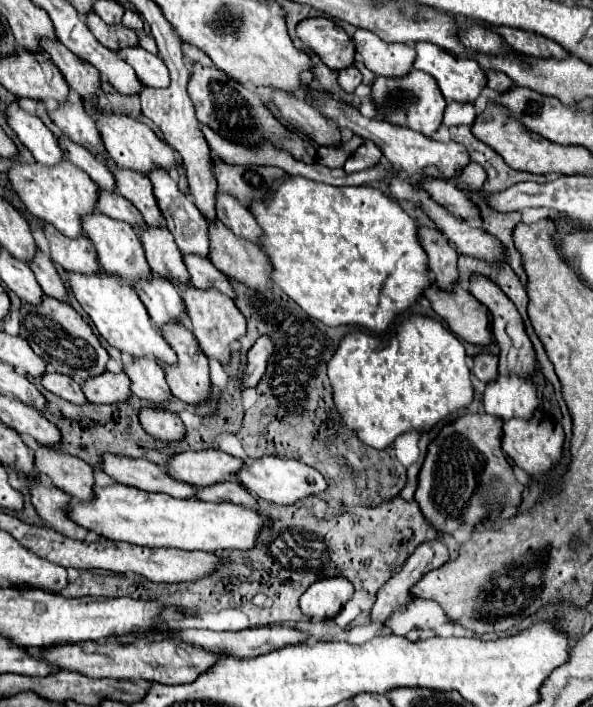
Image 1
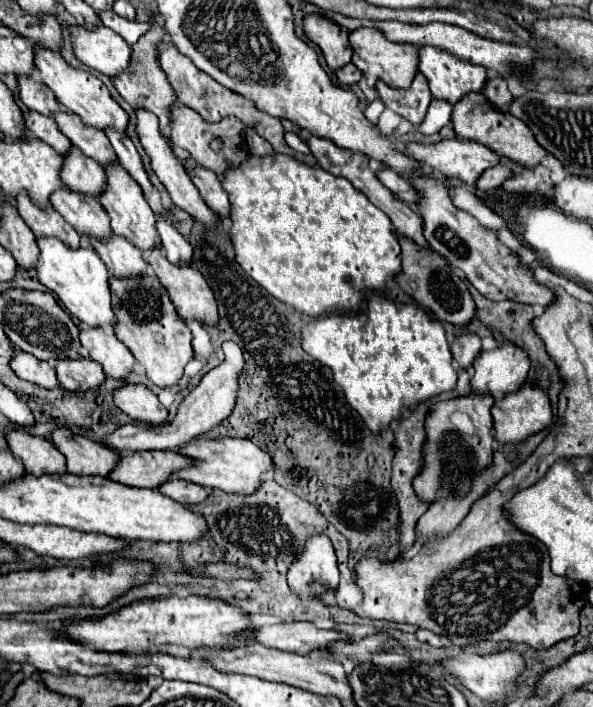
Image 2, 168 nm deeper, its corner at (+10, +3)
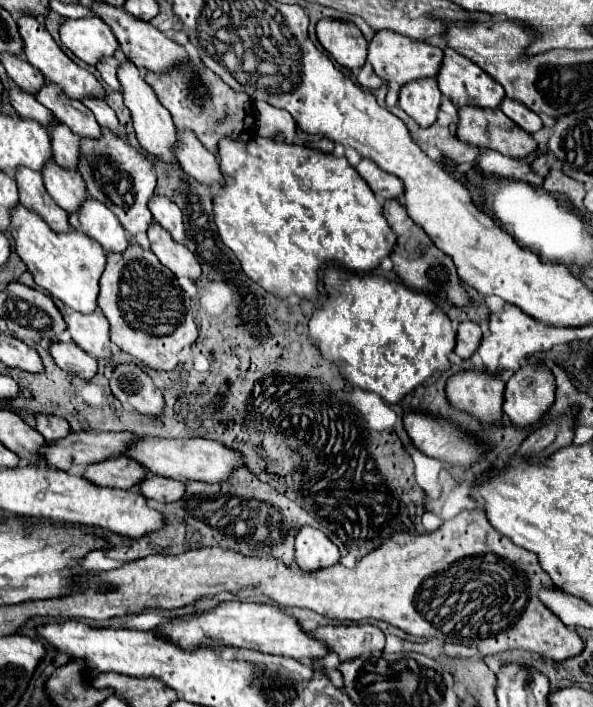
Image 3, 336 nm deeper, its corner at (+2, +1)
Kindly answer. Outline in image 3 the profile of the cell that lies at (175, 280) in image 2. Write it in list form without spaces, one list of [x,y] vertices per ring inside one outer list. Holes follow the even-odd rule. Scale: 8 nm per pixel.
[[[153,222],[147,230],[147,236],[151,242],[151,250],[155,252],[159,262],[165,268],[169,268],[175,276],[187,276],[193,282],[201,276],[201,268],[195,256],[189,252],[189,248],[185,248],[183,244],[177,244],[163,226]]]

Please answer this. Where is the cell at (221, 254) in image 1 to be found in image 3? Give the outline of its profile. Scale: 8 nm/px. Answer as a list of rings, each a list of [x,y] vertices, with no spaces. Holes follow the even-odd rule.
[[[123,62],[123,64],[117,68],[117,78],[119,78],[119,84],[121,84],[121,92],[123,92],[125,106],[131,110],[133,126],[135,126],[139,144],[141,144],[149,154],[157,156],[159,160],[163,160],[163,162],[173,162],[173,160],[175,160],[175,156],[173,156],[173,144],[175,144],[175,138],[177,138],[177,130],[175,130],[175,124],[173,124],[169,112],[161,106],[161,102],[157,100],[153,88],[143,80],[141,70],[139,70],[135,64]]]

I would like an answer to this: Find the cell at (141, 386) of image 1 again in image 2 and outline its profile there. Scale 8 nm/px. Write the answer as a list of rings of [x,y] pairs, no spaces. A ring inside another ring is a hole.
[[[81,328],[81,346],[89,352],[89,356],[99,362],[109,378],[115,380],[127,380],[127,376],[133,372],[137,360],[127,350],[127,346],[109,330],[105,328]]]

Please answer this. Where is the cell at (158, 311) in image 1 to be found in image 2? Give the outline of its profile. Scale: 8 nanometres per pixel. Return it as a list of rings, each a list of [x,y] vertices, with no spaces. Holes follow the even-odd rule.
[[[113,234],[109,242],[91,242],[99,258],[105,262],[115,278],[141,278],[149,272],[141,250],[137,250],[125,238]]]

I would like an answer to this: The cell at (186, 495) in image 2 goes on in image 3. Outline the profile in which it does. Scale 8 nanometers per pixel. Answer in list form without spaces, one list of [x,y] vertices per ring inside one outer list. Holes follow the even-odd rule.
[[[147,474],[141,482],[139,482],[139,492],[155,502],[167,504],[173,500],[179,500],[183,496],[183,482],[177,482],[173,478],[165,478],[165,476],[155,476],[155,474]]]

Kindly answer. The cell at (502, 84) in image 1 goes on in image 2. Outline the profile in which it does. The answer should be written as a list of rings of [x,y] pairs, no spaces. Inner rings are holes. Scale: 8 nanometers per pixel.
[[[489,78],[485,88],[483,88],[483,94],[489,98],[489,102],[493,102],[493,106],[497,106],[499,110],[507,110],[509,102],[513,100],[513,96],[509,94],[507,90],[507,82],[503,78]]]

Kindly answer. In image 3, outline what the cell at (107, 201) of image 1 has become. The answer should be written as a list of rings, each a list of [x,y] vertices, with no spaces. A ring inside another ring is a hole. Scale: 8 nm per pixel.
[[[57,122],[49,128],[49,138],[51,138],[51,152],[53,160],[61,168],[77,168],[79,160],[79,136],[73,134],[65,124]]]

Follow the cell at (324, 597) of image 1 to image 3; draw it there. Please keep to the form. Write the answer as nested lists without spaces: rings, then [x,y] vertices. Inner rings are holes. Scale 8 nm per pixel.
[[[303,526],[295,536],[297,566],[305,570],[317,570],[339,562],[339,548],[317,528]]]

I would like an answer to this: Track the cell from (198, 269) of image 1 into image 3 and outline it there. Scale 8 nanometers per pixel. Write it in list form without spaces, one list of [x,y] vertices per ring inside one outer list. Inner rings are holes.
[[[153,194],[153,198],[149,200],[149,210],[153,214],[153,220],[157,220],[157,224],[161,224],[177,242],[183,240],[183,216],[175,202],[171,202],[167,196]]]

